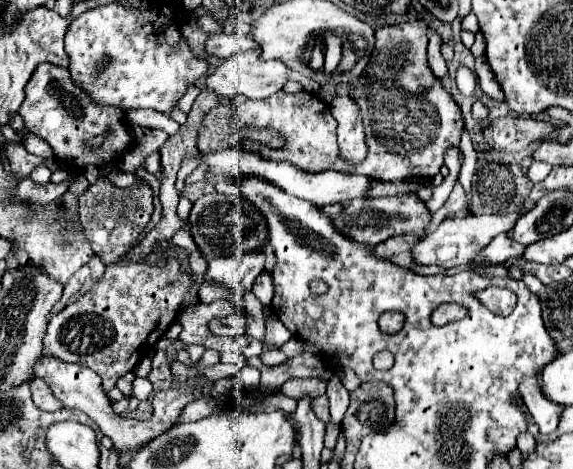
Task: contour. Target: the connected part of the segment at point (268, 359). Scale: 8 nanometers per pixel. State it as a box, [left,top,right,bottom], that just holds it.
[260,349,287,366]

